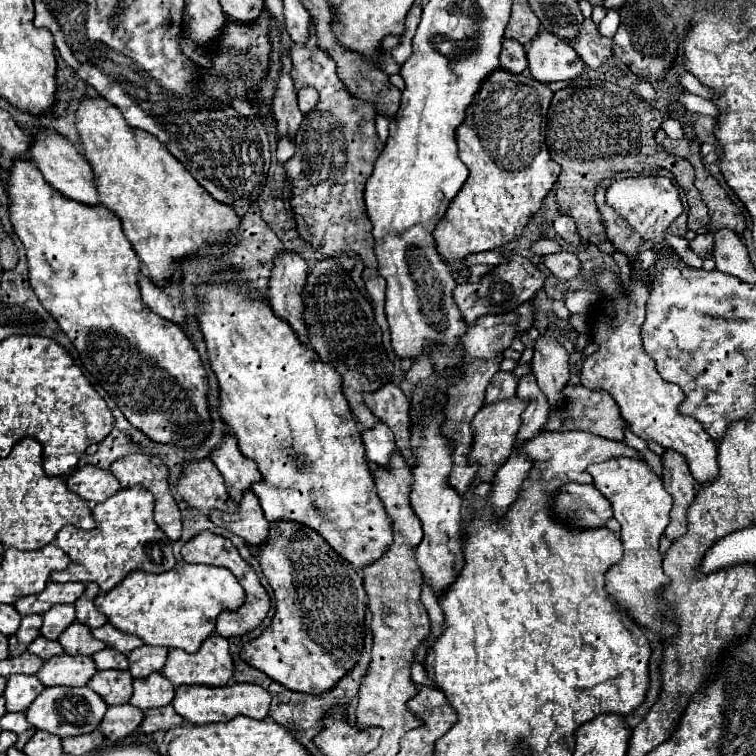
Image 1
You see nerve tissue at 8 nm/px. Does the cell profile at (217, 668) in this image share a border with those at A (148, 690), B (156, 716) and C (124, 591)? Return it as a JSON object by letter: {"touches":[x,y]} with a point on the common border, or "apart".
{"A":{"touches":[168,679]},"B":"apart","C":{"touches":[197,650]}}

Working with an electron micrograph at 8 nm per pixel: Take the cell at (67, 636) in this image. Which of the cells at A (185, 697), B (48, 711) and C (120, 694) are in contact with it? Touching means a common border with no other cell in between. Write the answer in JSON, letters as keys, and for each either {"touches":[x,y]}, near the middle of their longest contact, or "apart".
{"A":"apart","B":"apart","C":"apart"}

